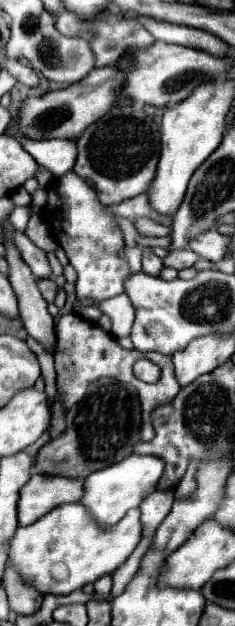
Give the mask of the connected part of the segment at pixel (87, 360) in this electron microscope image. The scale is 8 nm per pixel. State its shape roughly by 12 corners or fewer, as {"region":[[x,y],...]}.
{"region":[[77,313],[57,323],[57,387],[67,409],[91,381],[133,375],[143,357],[161,367],[165,389],[181,389],[167,355],[125,351]]}

